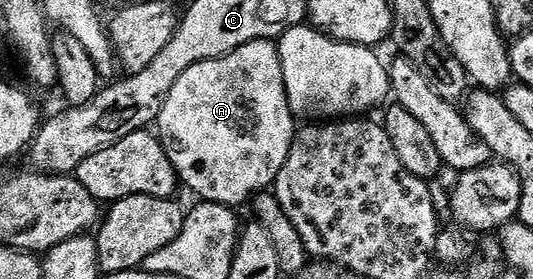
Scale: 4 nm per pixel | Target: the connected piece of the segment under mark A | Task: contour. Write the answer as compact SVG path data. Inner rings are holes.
M270 39L249 41L249 45L241 45L228 55L185 69L163 98L157 120L158 137L180 184L199 195L195 197L204 203L219 203L232 209L238 208L238 203L246 204L274 184L281 165L285 165L285 157L289 157L296 130L297 120L285 93L279 49Z

